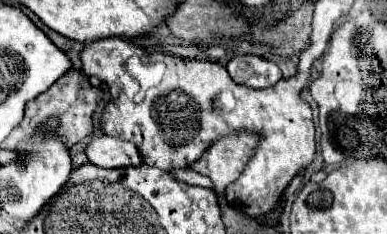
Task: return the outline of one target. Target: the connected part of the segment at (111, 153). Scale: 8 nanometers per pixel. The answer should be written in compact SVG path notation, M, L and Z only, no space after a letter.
M99 137L91 139L85 147L85 153L91 163L105 169L127 169L127 167L141 167L143 157L133 143L119 141L115 137Z

